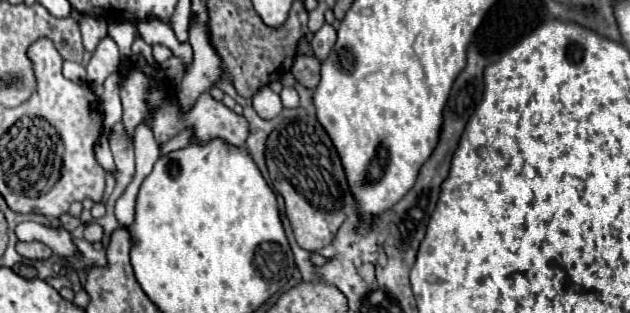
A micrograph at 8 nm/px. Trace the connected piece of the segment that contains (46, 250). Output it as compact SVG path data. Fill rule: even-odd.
M17 242L17 252L27 260L47 260L53 256L51 248L41 242Z

